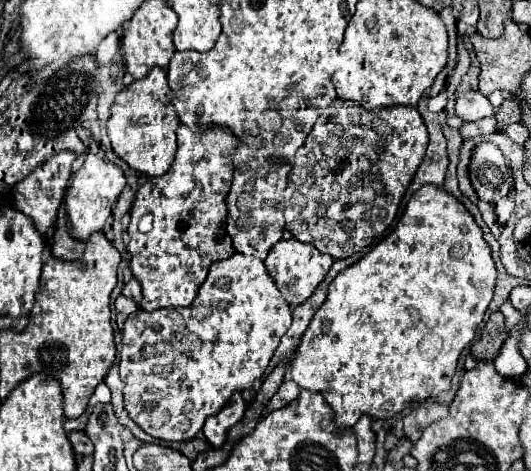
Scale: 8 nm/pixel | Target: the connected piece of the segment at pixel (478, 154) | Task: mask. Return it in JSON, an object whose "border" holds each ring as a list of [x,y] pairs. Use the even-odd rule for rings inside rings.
{"border":[[[480,143],[474,149],[468,171],[478,197],[486,203],[498,203],[514,185],[502,151],[492,143]]]}

